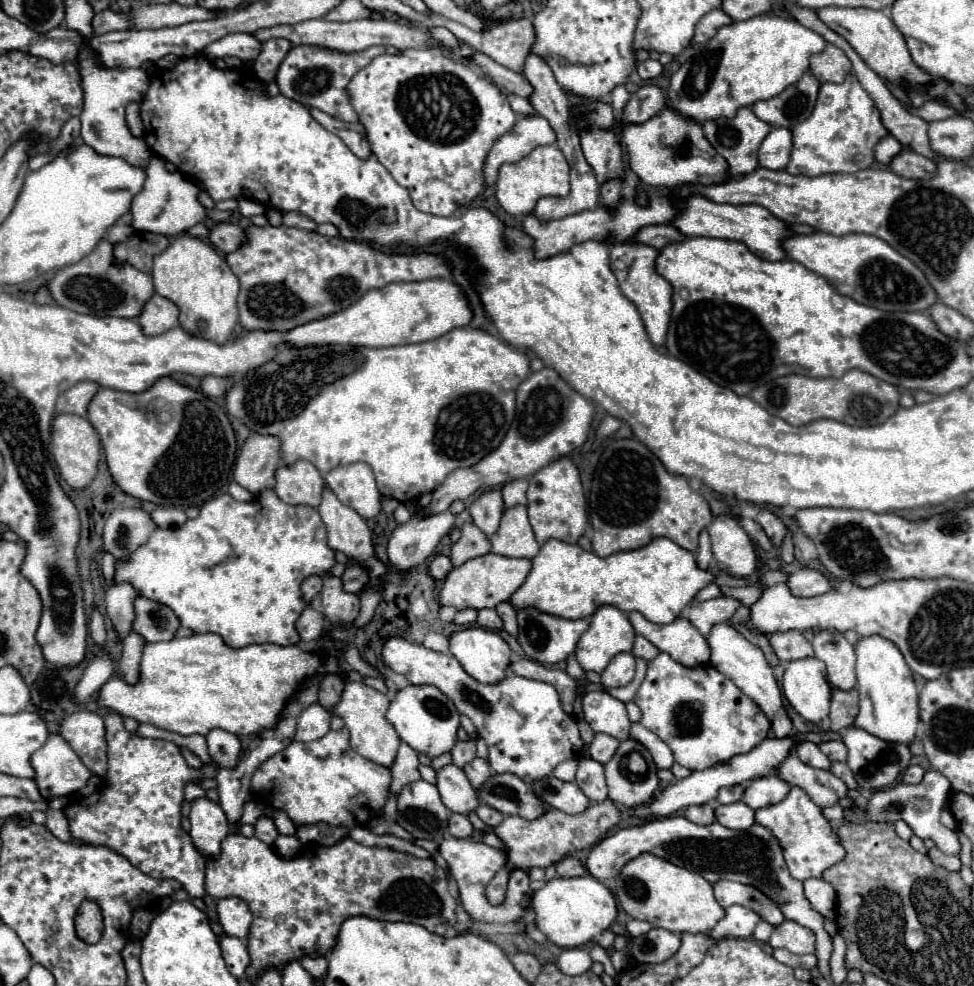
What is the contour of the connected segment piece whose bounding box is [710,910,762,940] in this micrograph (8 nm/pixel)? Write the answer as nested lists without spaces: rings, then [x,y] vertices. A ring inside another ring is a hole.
[[[752,910],[752,916],[724,916],[714,926],[710,936],[716,938],[716,940],[728,938],[728,936],[732,936],[732,938],[750,938],[760,920],[762,918],[758,918],[758,914],[754,914],[754,910]]]

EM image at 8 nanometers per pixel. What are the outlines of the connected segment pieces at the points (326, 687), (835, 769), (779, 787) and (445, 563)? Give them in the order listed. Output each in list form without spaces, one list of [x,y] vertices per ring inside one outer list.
[[[336,672],[336,674],[324,674],[322,682],[320,682],[320,690],[318,690],[318,704],[324,706],[326,710],[330,710],[342,696],[344,690],[344,678]]]
[[[834,762],[830,770],[832,770],[832,774],[834,774],[834,776],[838,776],[840,780],[844,780],[844,782],[846,782],[846,786],[848,786],[850,790],[856,790],[856,786],[858,786],[858,784],[856,784],[854,774],[852,774],[852,770],[848,768],[848,764],[844,764],[844,762]]]
[[[768,774],[762,778],[754,778],[750,784],[746,784],[744,788],[744,802],[758,810],[764,806],[772,806],[778,804],[782,798],[786,798],[786,794],[790,792],[790,784],[784,782],[782,778],[778,778],[776,774]]]
[[[442,554],[436,556],[436,558],[432,560],[430,568],[428,568],[428,572],[430,572],[430,576],[432,576],[434,580],[442,580],[442,578],[446,578],[450,570],[452,570],[450,558],[448,558],[448,556],[442,556]]]

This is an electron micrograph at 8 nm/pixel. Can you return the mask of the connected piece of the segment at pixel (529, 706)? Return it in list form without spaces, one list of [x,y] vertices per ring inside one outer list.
[[[390,636],[384,642],[382,660],[390,670],[404,674],[416,686],[438,686],[438,690],[454,702],[458,712],[474,722],[478,736],[488,744],[490,768],[498,774],[510,772],[526,784],[532,784],[534,780],[550,776],[560,762],[580,758],[584,752],[584,742],[580,740],[576,722],[562,710],[558,692],[546,682],[512,674],[500,682],[482,684],[466,674],[452,654],[428,650],[402,636]]]

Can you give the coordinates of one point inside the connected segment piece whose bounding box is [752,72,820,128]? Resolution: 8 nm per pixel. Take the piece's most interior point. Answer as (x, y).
(795, 104)

